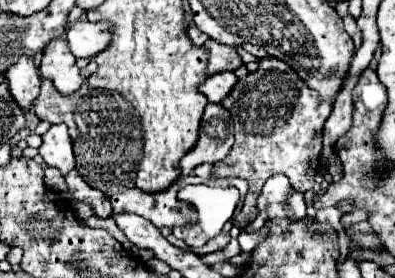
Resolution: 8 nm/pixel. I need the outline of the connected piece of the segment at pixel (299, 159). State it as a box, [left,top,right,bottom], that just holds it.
[213,57,331,229]

